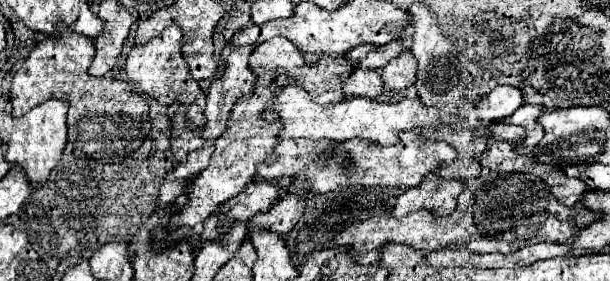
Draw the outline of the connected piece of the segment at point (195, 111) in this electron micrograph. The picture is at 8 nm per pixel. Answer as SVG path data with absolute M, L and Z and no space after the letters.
M168 26L162 30L162 34L154 36L146 44L136 44L132 46L128 58L126 58L126 72L130 80L134 80L142 92L154 96L160 104L174 104L180 102L184 104L186 110L186 120L190 128L202 128L206 124L204 118L204 106L206 106L206 94L202 92L198 80L194 80L190 68L186 66L186 60L182 58L182 30L180 26Z

